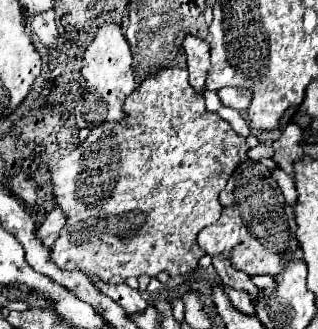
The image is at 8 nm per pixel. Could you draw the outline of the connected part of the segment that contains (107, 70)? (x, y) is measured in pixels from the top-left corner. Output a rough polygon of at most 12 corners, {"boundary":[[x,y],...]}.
{"boundary":[[115,22],[81,60],[79,128],[123,120],[135,90],[129,42]]}

